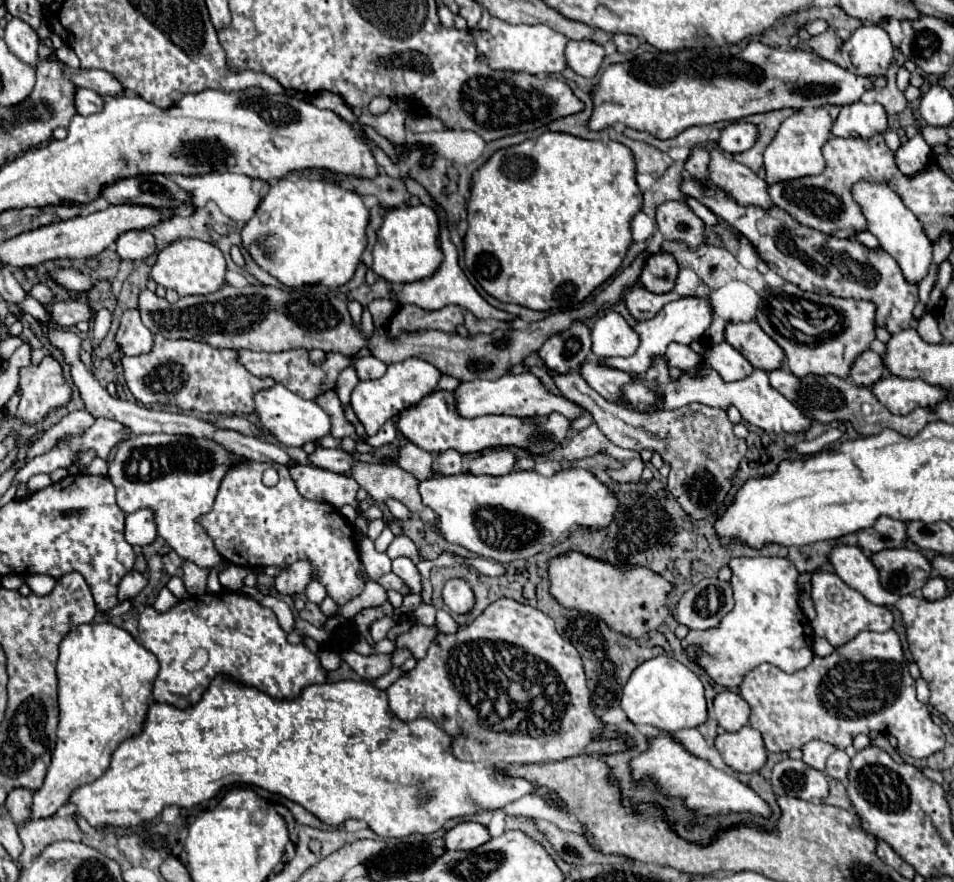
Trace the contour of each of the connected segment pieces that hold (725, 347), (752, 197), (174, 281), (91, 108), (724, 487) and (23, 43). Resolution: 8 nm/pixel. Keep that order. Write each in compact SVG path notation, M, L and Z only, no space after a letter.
M728 342L710 346L710 348L704 352L704 362L706 362L710 368L714 368L724 382L742 380L742 378L750 376L752 370L754 370L754 368L750 366L750 362L748 362L738 350L734 350Z
M712 150L710 156L710 178L718 190L728 194L734 202L742 206L772 206L766 180L758 178L748 166L742 166L732 158L726 158L722 150Z
M176 240L158 254L156 264L152 268L152 278L160 286L176 290L180 296L204 296L218 292L226 284L226 260L214 244L202 240Z
M78 88L76 90L76 110L82 116L90 116L90 114L98 114L98 110L102 110L104 106L104 98L92 90L86 88Z
M578 372L554 376L554 382L564 398L586 406L610 442L636 452L658 452L672 470L668 474L668 492L676 498L682 510L690 514L690 518L704 520L708 516L718 516L726 508L726 496L732 488L738 464L746 454L746 442L734 436L732 422L722 408L690 404L676 410L658 410L648 414L604 400Z
M18 18L10 20L8 26L6 26L4 40L6 40L10 52L16 54L22 62L30 64L32 68L38 66L38 62L40 62L40 58L38 58L40 38L38 38L36 30L30 24L26 24L26 22L18 20Z

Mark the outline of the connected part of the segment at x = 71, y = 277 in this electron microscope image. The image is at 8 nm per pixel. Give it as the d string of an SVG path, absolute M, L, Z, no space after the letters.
M56 268L48 274L48 278L66 290L76 290L76 292L88 292L92 286L90 276L82 274L76 268Z

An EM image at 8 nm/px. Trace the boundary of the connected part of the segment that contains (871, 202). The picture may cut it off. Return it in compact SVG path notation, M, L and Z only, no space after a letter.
M858 182L852 188L852 194L854 200L862 206L862 212L868 222L868 230L880 240L880 246L898 262L904 278L910 284L920 284L932 264L932 244L926 238L920 220L904 206L900 196L886 182L882 184Z

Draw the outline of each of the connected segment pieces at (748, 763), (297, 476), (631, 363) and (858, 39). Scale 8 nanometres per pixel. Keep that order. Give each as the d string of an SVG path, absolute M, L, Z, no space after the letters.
M744 726L738 732L720 732L716 738L716 750L726 766L740 774L758 772L766 764L764 740L752 726Z
M296 464L290 468L290 474L296 482L298 492L306 500L316 502L330 502L334 508L340 508L344 504L352 504L358 508L356 492L358 484L350 476L340 476L336 472L328 472L322 468L310 468Z
M680 298L674 302L668 302L652 320L644 320L638 322L634 326L634 332L640 336L640 346L638 350L630 356L630 358L604 358L602 364L608 368L616 368L616 370L624 370L630 372L632 376L640 376L650 368L650 362L658 356L664 356L666 348L670 342L678 342L678 344L690 344L696 338L702 336L702 332L710 326L712 322L712 308L710 308L710 300L708 298Z
M874 24L860 26L842 46L846 70L858 76L884 76L894 60L894 46L888 34Z

